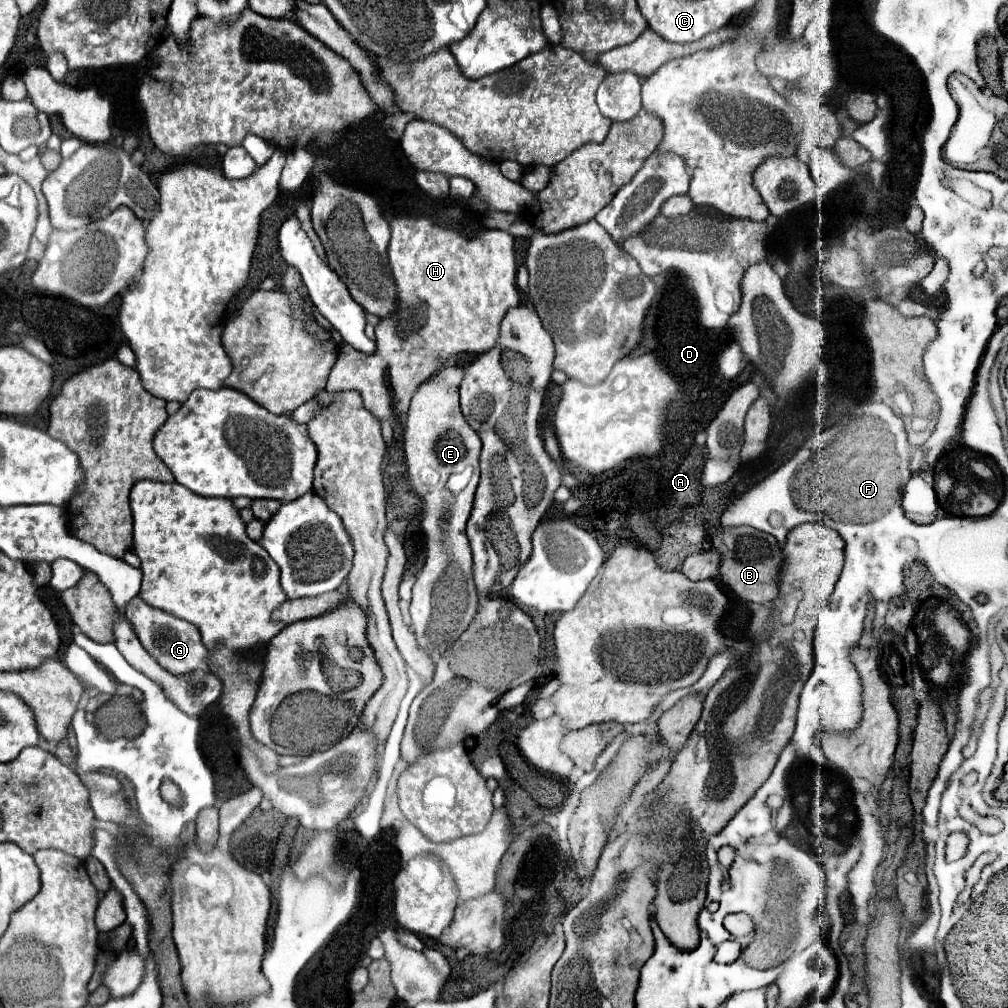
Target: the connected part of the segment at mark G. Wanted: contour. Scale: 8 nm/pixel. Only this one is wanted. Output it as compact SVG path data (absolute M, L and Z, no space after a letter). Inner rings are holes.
M140 596L132 598L126 608L124 608L124 616L130 622L134 634L138 636L138 640L142 642L142 646L150 652L150 656L168 672L172 674L184 674L184 672L194 672L194 670L208 670L204 656L206 656L206 646L200 640L200 632L194 624L170 616L164 610L158 610L150 604L146 604Z

